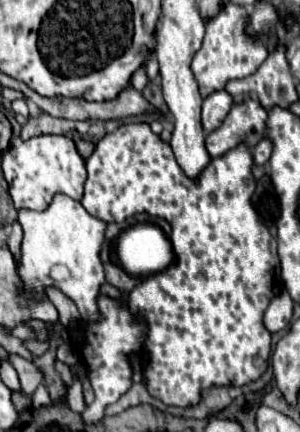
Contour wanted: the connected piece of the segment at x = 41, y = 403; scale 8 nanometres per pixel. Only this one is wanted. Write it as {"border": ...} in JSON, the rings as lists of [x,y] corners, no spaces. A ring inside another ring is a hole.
{"border":[[[40,385],[36,391],[34,391],[34,397],[32,397],[32,407],[48,407],[52,401],[48,397],[48,389],[46,385]]]}

